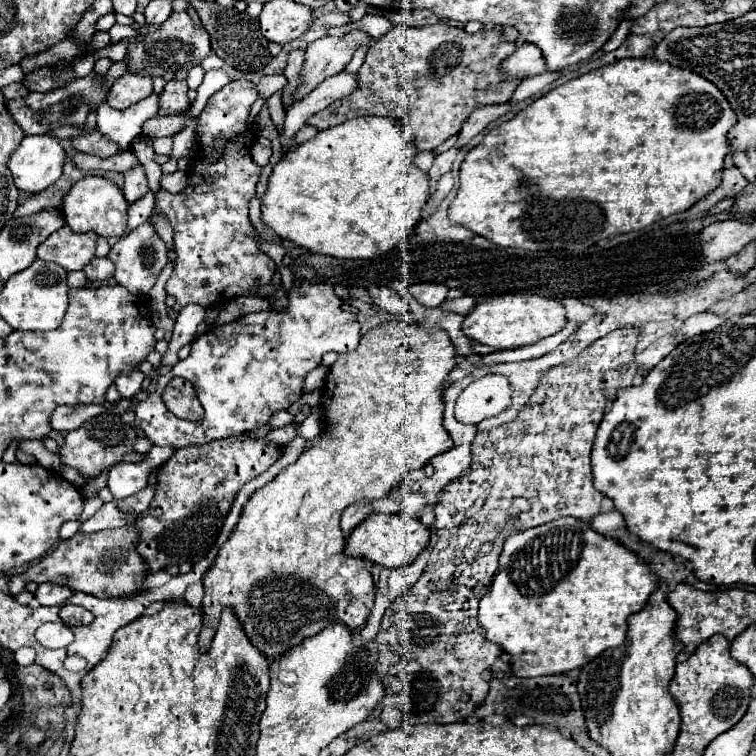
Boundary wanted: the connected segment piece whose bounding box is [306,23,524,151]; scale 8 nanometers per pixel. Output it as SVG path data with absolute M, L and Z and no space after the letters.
M436 23L430 27L408 27L398 25L392 27L386 35L374 41L372 49L366 55L364 65L358 71L358 89L344 99L334 101L326 109L308 117L306 125L316 127L318 131L340 125L344 121L364 117L364 115L380 115L390 119L400 119L412 133L412 143L418 151L434 151L448 137L458 135L462 123L470 117L470 113L484 105L500 105L510 101L516 87L524 77L508 77L502 73L502 61L508 59L516 51L514 41L504 41L502 31L498 29L480 29L478 33L466 33L464 29L450 27L444 23Z

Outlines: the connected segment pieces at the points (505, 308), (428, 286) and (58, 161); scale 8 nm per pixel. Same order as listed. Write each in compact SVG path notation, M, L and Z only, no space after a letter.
M500 295L476 303L476 307L462 321L462 331L472 341L490 345L492 349L512 349L554 335L564 325L566 325L566 311L564 305L556 299L540 295Z
M416 283L410 287L410 293L424 307L438 307L446 299L448 287L440 283Z
M26 135L10 155L8 167L14 185L28 195L36 195L60 179L64 149L54 137Z

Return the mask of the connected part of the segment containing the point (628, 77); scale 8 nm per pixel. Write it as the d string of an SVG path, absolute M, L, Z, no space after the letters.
M656 59L616 61L612 65L580 75L564 83L562 87L552 89L550 93L542 95L540 99L530 103L526 109L516 113L510 121L504 121L502 125L490 129L490 133L486 133L484 139L466 155L460 167L460 187L454 201L450 203L448 217L452 223L464 225L466 229L472 229L472 233L486 237L492 243L502 247L516 247L524 251L580 251L610 235L638 231L672 213L686 211L694 203L698 203L704 195L712 193L722 181L720 175L724 169L724 157L730 151L730 143L726 135L734 125L736 125L736 115L730 109L726 97L720 93L720 89L716 89L716 85L712 85L710 81L704 81L704 77L696 73L688 73L688 69L686 71L676 69Z

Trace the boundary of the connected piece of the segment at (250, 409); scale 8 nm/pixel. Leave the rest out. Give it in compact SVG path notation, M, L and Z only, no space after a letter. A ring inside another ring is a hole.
M302 283L298 287L292 287L290 303L284 313L274 311L258 311L244 315L238 321L232 321L222 327L208 329L200 339L192 343L192 351L184 361L178 361L168 373L158 377L154 393L142 403L136 403L136 425L144 431L144 435L152 441L152 445L160 447L188 447L188 445L204 445L214 439L224 439L230 435L242 435L254 429L260 429L270 421L270 417L280 411L288 409L294 401L302 397L302 385L308 371L316 369L320 365L320 359L328 351L336 353L350 353L356 349L360 341L360 323L356 321L356 315L342 311L342 301L336 297L332 285L310 285ZM184 377L188 379L196 395L200 399L200 405L204 407L204 419L198 423L184 423L184 419L178 419L174 413L170 413L160 397L164 387L170 379Z

